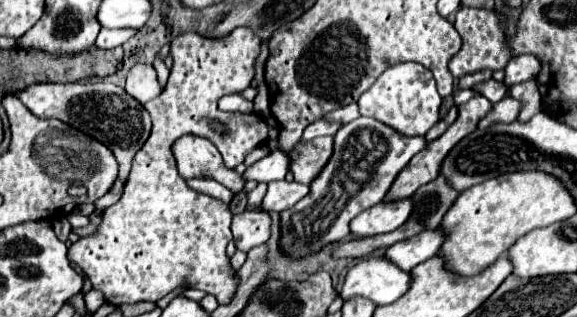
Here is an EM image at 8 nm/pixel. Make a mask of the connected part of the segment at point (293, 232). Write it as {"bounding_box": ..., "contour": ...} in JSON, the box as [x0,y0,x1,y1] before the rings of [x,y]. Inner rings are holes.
{"bounding_box":[281,116,427,258],"contour":[[[361,116],[355,122],[343,124],[339,128],[339,132],[335,134],[335,146],[333,146],[333,154],[331,154],[329,162],[323,166],[323,170],[317,174],[317,178],[309,186],[311,192],[305,198],[301,198],[293,208],[281,212],[281,232],[283,232],[281,234],[281,246],[283,246],[283,250],[287,254],[295,256],[295,258],[301,258],[301,256],[317,252],[325,244],[331,244],[331,242],[337,242],[337,240],[343,240],[345,236],[349,236],[349,232],[351,232],[349,222],[357,214],[361,214],[363,210],[367,210],[367,208],[371,208],[371,206],[375,206],[383,200],[383,196],[391,188],[397,174],[409,164],[409,160],[419,150],[423,150],[423,146],[427,146],[425,138],[413,138],[413,136],[399,134],[397,130],[391,130],[391,126],[387,126],[383,122],[377,122],[375,118]],[[363,130],[371,130],[371,146],[373,146],[371,150],[367,150],[357,140],[357,134],[361,134]]]}

